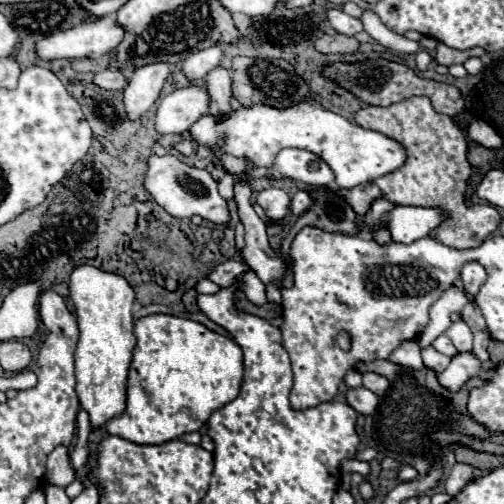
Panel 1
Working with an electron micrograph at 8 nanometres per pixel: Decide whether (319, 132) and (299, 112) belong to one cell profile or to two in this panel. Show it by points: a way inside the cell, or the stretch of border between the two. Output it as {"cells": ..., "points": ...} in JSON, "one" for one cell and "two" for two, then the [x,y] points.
{"cells":"one","points":[[310,119]]}

